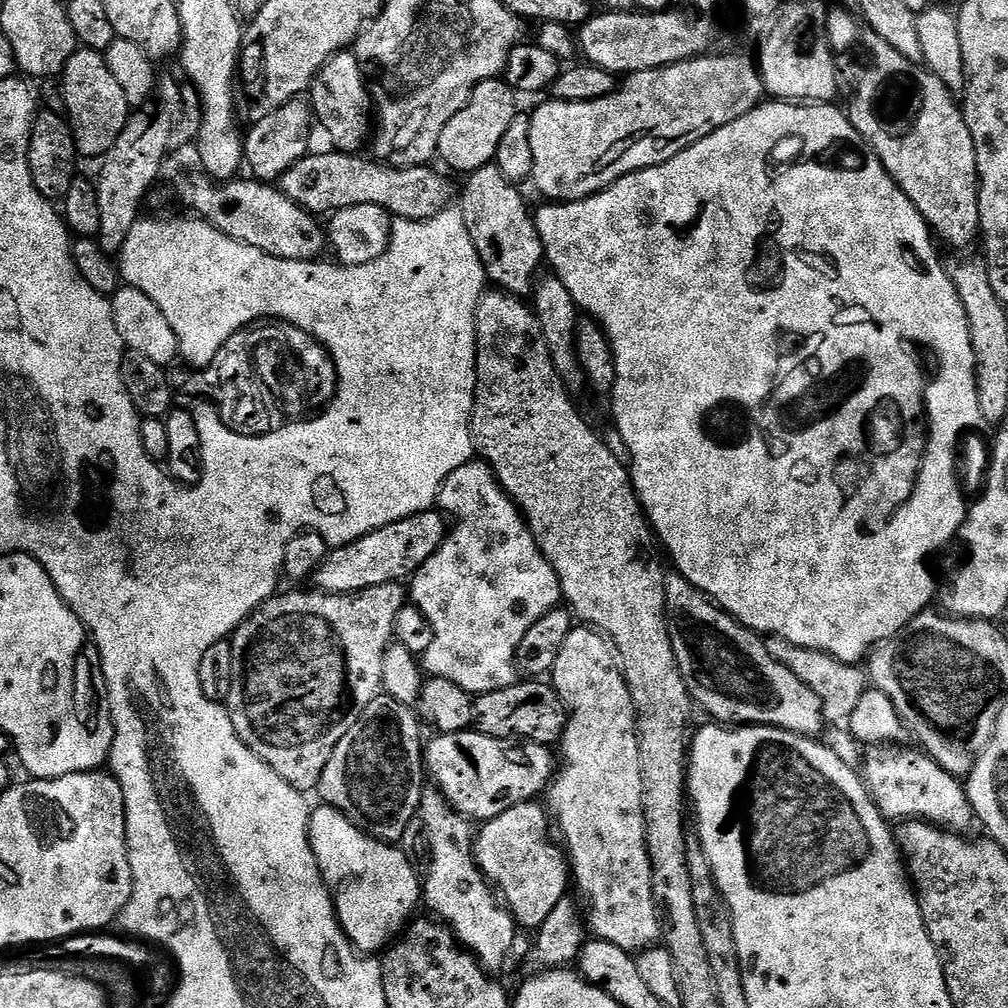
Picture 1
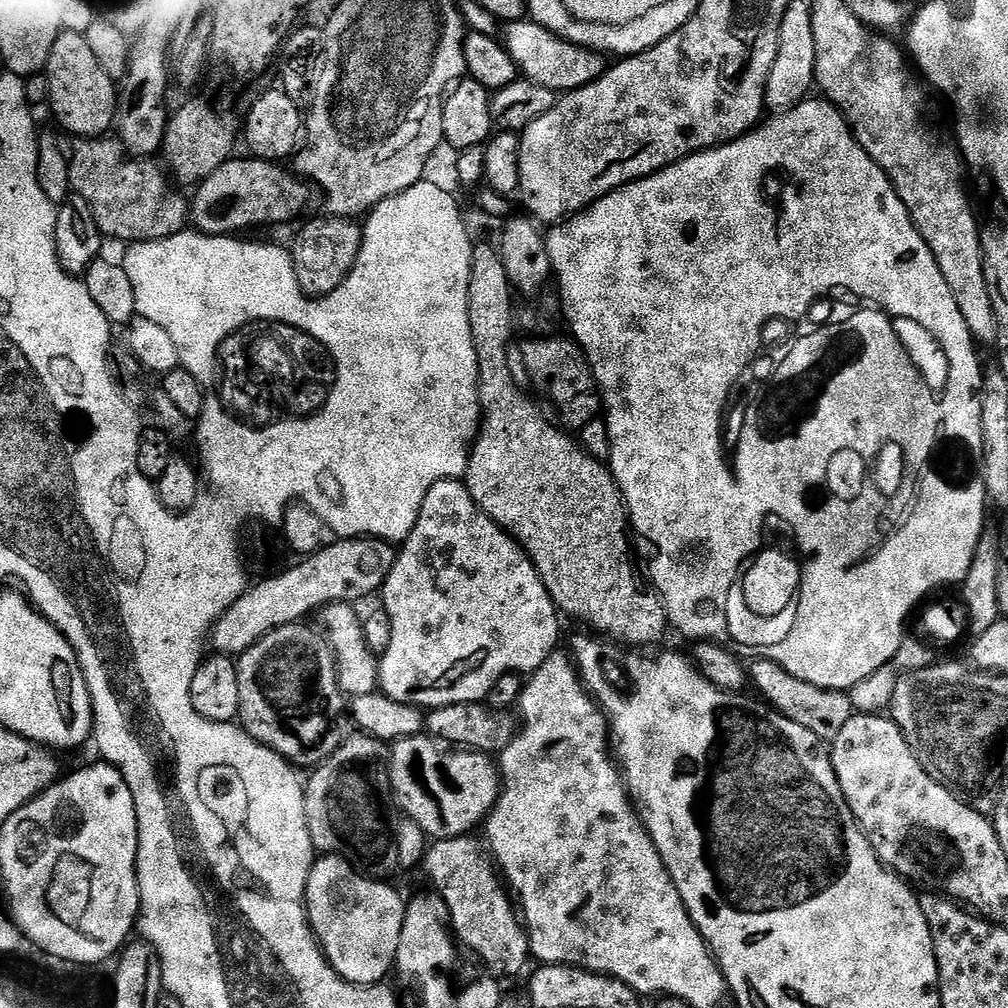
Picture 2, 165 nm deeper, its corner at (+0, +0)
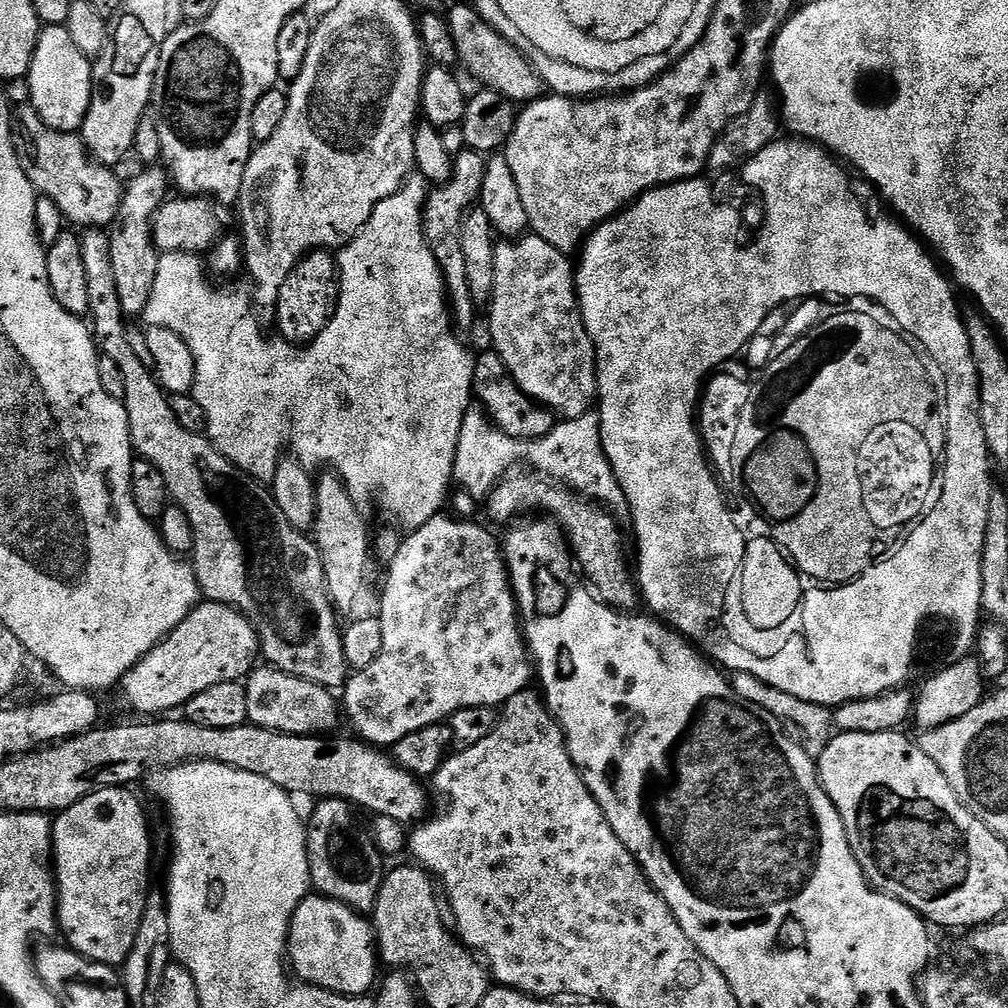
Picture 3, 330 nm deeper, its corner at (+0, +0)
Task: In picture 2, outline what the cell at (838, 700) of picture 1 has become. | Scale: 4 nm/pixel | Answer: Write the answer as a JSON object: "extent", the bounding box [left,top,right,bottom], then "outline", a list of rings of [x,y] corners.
{"extent":[750,659,854,742],"outline":[[[753,659],[751,663],[750,684],[761,692],[759,695],[777,712],[790,718],[790,722],[798,722],[798,726],[806,726],[806,730],[810,730],[810,734],[814,734],[818,739],[825,742],[835,740],[842,726],[850,722],[854,709],[851,695],[847,691],[835,692],[829,688],[810,686],[810,682],[802,682],[802,678],[794,678],[794,674],[782,670],[778,662]]]}

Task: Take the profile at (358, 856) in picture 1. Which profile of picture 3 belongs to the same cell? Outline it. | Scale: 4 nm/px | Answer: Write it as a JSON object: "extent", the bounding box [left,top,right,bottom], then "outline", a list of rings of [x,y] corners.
{"extent":[286,894,378,996],"outline":[[[310,894],[301,902],[298,910],[294,910],[288,927],[286,960],[297,981],[312,984],[315,988],[324,988],[328,992],[337,992],[339,996],[368,996],[378,980],[378,949],[371,923],[350,906],[319,894]]]}

